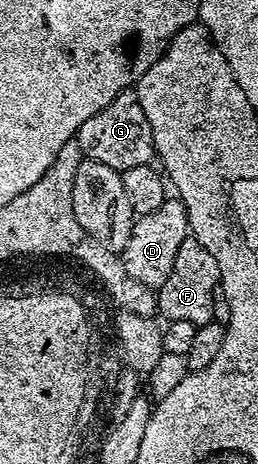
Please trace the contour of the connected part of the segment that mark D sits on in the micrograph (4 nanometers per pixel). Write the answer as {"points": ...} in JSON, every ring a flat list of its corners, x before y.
{"points":[[167,199,155,211,140,214,133,222,133,230,124,250,119,254,122,267,127,277,137,279,140,283,154,291,167,283,167,275,171,275,171,267,175,264,175,251,179,251,179,243,190,236,189,216,180,199]]}

